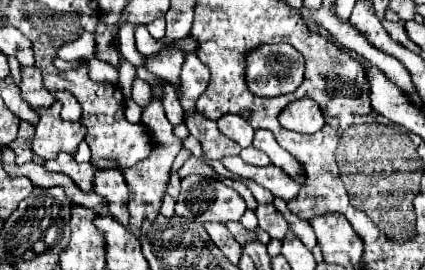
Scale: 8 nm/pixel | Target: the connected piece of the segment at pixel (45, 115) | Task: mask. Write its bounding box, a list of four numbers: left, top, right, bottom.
[31,102,85,160]

